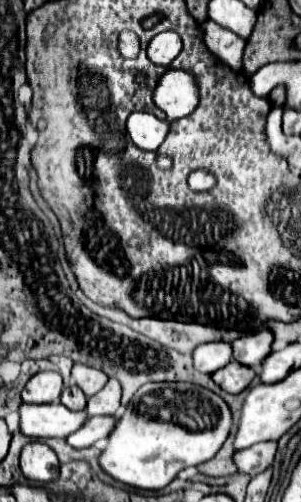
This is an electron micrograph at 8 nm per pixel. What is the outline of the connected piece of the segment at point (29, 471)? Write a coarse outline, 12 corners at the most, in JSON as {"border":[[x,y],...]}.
{"border":[[29,443],[21,451],[21,471],[37,483],[59,477],[51,447]]}

